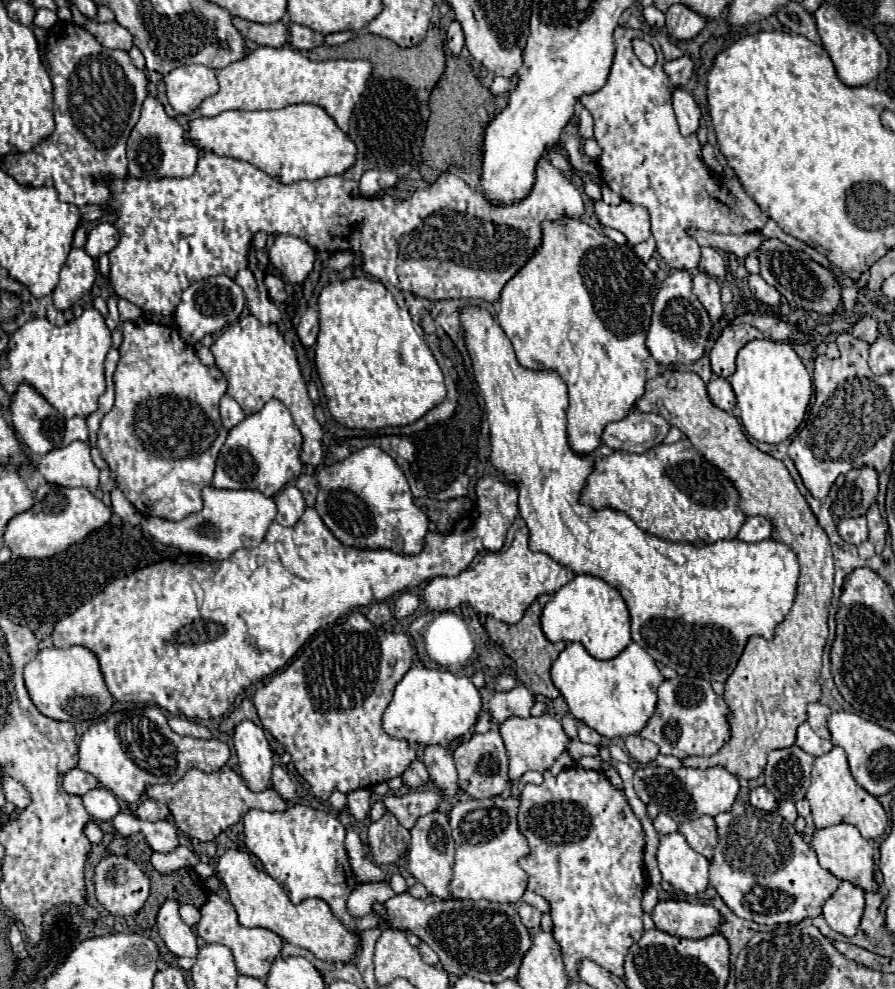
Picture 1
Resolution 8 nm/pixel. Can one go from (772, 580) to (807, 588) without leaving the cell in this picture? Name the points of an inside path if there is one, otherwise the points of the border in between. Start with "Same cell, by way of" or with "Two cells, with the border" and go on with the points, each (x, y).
Two cells, with the border (781, 623), (786, 619), (796, 601), (800, 563), (796, 553), (790, 546), (777, 541)

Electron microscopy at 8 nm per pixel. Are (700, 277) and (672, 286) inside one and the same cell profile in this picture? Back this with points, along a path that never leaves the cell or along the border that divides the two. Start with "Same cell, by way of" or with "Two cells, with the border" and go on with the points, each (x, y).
Two cells, with the border (692, 272), (694, 294), (698, 296), (698, 300), (702, 302), (704, 308), (706, 308), (708, 314), (710, 315), (711, 321), (714, 322)

